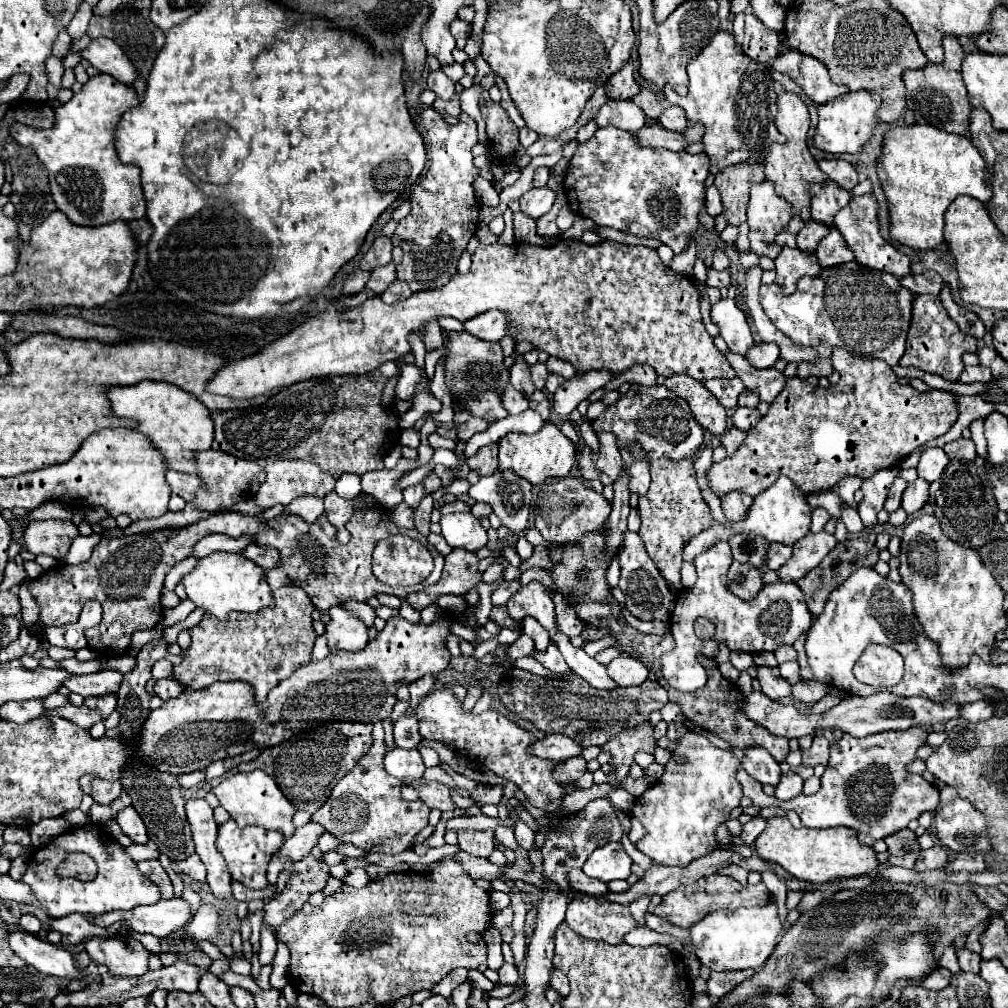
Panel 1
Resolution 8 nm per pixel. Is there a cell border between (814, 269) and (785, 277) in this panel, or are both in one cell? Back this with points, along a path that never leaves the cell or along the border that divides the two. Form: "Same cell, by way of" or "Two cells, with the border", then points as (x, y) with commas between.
Same cell, by way of (792, 275)

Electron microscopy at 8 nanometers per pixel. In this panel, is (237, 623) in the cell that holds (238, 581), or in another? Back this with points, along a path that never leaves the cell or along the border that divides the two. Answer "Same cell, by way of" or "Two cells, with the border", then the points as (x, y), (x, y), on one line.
Two cells, with the border (206, 613), (212, 614), (218, 620), (224, 621), (228, 619), (229, 613), (260, 612), (264, 608), (273, 607), (275, 602), (273, 589)

